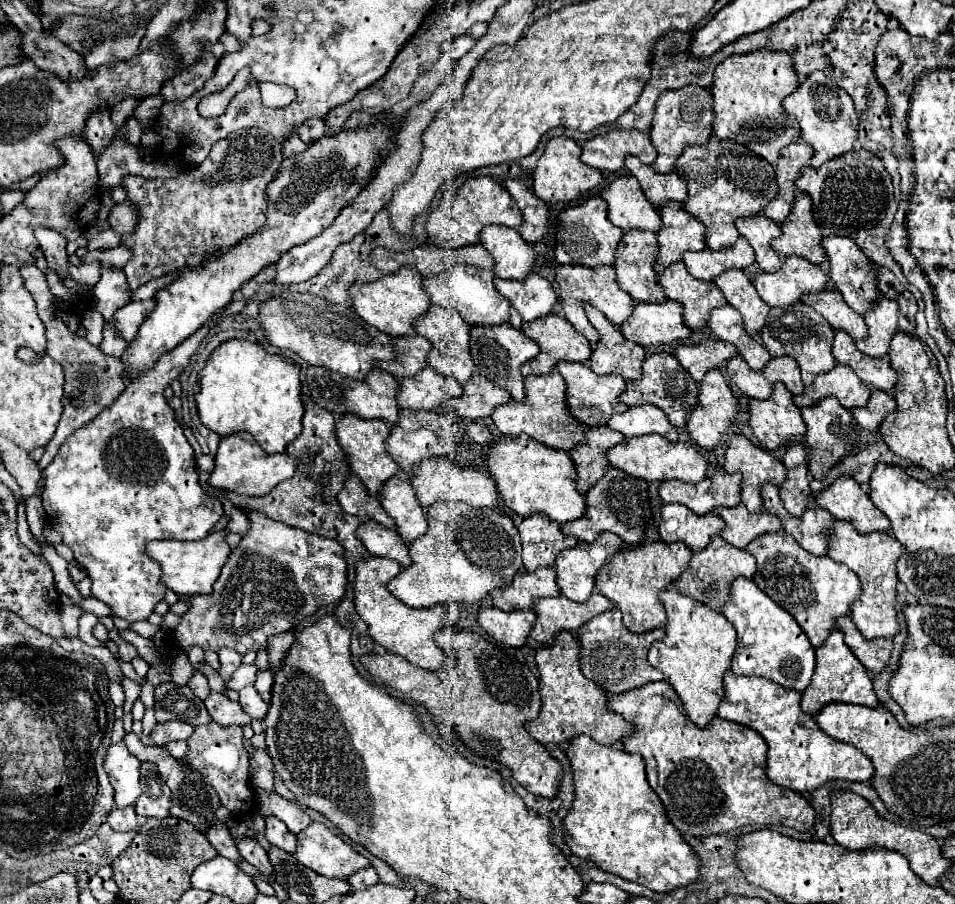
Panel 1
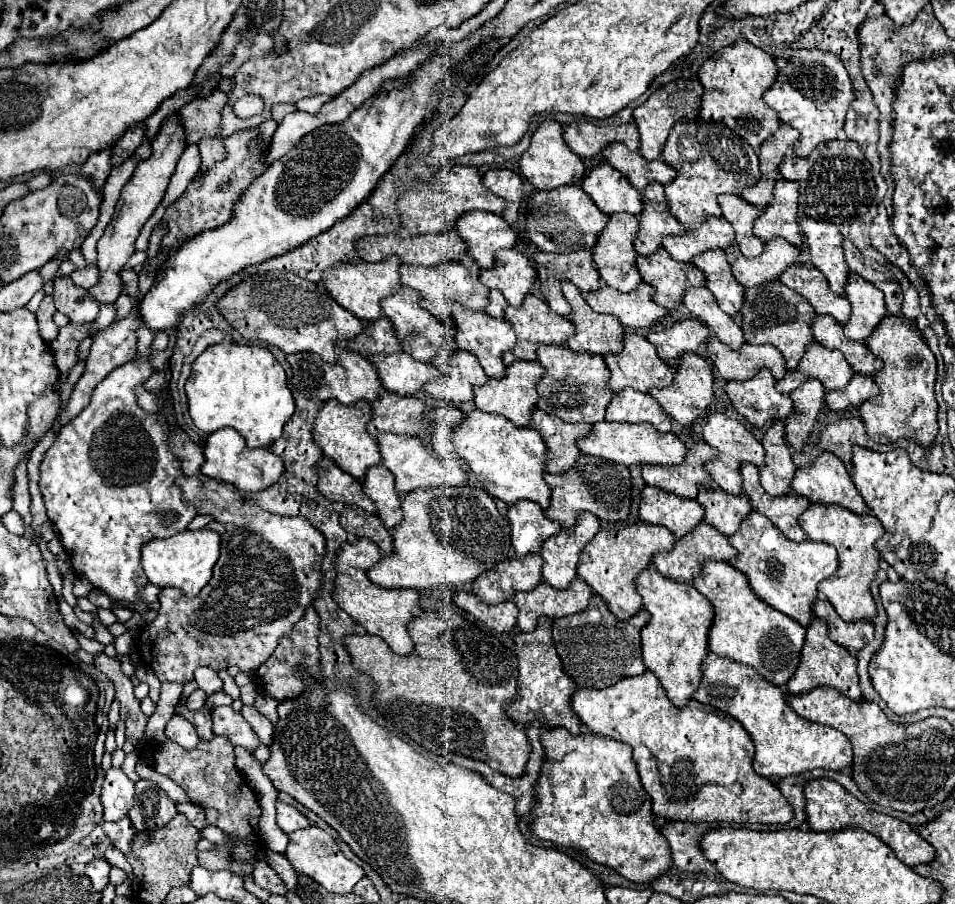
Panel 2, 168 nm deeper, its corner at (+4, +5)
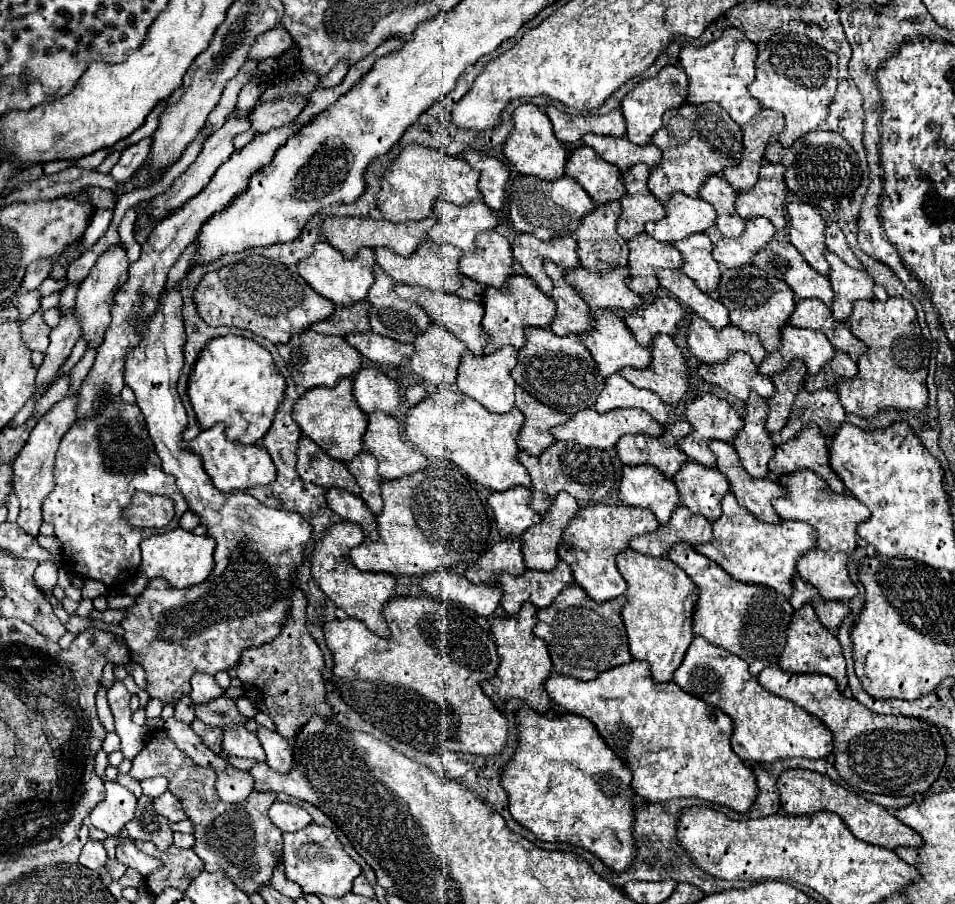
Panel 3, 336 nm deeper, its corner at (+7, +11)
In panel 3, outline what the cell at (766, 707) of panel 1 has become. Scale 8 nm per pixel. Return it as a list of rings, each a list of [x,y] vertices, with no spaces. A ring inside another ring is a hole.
[[[694,636],[686,650],[682,664],[674,672],[674,682],[684,692],[720,708],[734,720],[730,744],[744,762],[772,762],[794,756],[816,760],[832,754],[832,734],[816,716],[762,688],[748,672],[748,664],[744,664],[744,660],[700,636]]]

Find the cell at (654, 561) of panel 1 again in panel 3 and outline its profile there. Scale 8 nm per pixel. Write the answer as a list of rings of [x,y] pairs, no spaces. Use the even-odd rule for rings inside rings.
[[[606,502],[582,504],[562,532],[562,538],[558,542],[558,558],[572,568],[574,582],[584,588],[588,596],[592,596],[592,600],[612,600],[626,592],[626,582],[614,562],[616,554],[620,554],[628,546],[630,536],[654,532],[656,528],[656,516],[652,516],[652,512],[644,508]]]

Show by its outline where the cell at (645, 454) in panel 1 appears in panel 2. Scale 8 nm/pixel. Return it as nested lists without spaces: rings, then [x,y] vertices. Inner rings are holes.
[[[597,422],[593,424],[591,434],[585,440],[577,442],[583,454],[607,458],[625,466],[643,466],[643,464],[659,464],[659,466],[673,466],[681,464],[687,456],[685,444],[673,434],[663,434],[655,430],[651,424],[617,424],[617,422]]]

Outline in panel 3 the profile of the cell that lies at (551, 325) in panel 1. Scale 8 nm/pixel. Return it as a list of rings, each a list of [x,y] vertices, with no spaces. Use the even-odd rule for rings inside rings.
[[[522,274],[508,276],[502,288],[486,286],[482,302],[484,302],[482,330],[490,338],[490,342],[484,348],[484,354],[496,352],[496,348],[500,348],[502,344],[522,348],[524,346],[524,328],[526,326],[548,326],[552,322],[552,316],[554,316],[552,298],[548,298],[536,286],[536,282],[532,282],[528,276],[522,276]]]

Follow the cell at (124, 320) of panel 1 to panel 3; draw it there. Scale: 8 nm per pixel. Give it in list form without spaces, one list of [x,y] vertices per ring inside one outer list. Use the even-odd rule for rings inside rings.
[[[66,396],[64,400],[60,400],[32,430],[26,446],[22,448],[22,452],[18,454],[18,458],[14,460],[14,490],[16,496],[20,500],[20,516],[16,520],[16,524],[20,526],[20,530],[24,530],[30,536],[38,536],[38,528],[42,524],[42,514],[40,514],[40,504],[42,500],[48,496],[48,492],[52,492],[52,484],[54,484],[54,476],[52,476],[52,464],[54,464],[54,456],[56,456],[56,448],[62,440],[62,436],[66,434],[66,430],[74,424],[76,420],[76,398],[78,396]]]

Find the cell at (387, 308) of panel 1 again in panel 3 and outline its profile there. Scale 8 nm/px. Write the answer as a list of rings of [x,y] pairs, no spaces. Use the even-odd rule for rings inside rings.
[[[318,242],[314,246],[314,252],[308,260],[300,260],[298,266],[298,274],[304,276],[304,280],[324,298],[332,300],[338,306],[348,306],[354,302],[360,302],[366,298],[368,288],[374,282],[374,274],[372,274],[372,266],[376,264],[374,258],[374,250],[372,248],[362,248],[356,252],[356,256],[352,260],[346,260],[336,248],[332,248],[326,242]]]

